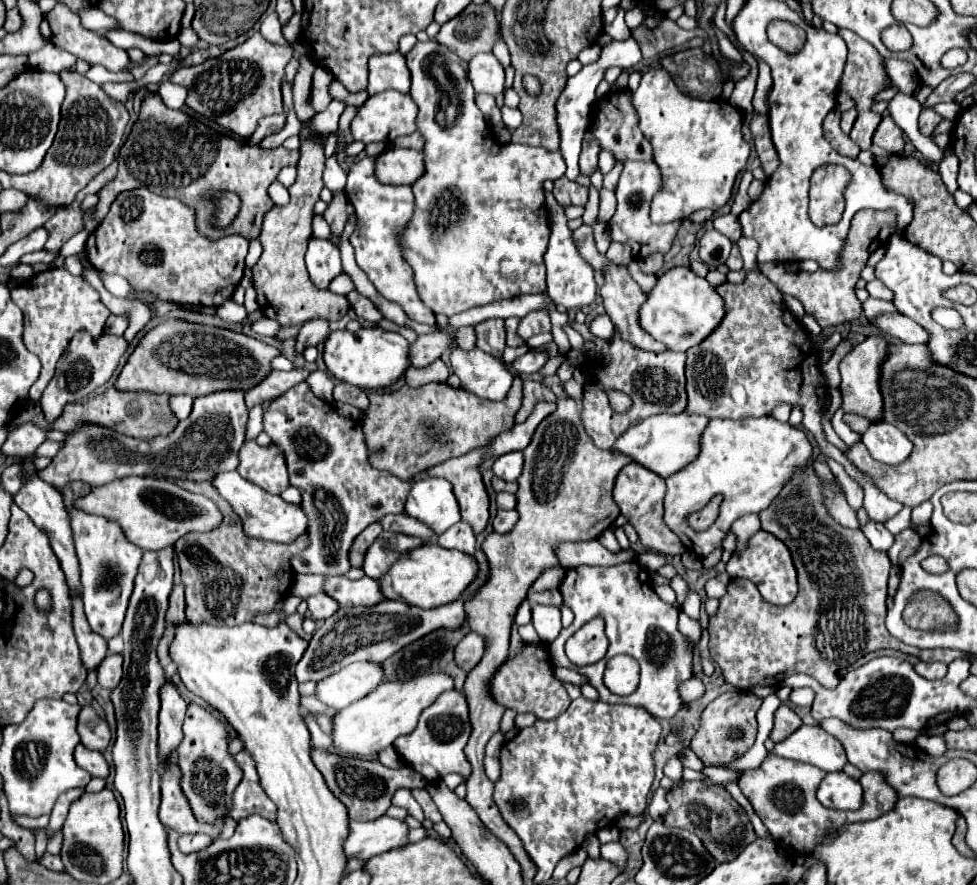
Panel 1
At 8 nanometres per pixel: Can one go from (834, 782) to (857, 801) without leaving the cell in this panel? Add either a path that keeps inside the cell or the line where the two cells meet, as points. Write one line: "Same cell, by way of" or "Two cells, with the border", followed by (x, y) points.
Same cell, by way of (854, 798)

